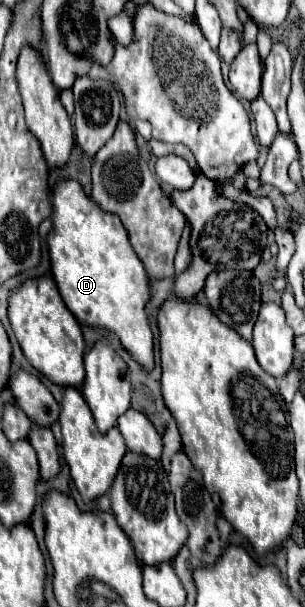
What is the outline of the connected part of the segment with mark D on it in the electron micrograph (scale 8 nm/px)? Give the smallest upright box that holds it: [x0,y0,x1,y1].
[49,180,153,370]

